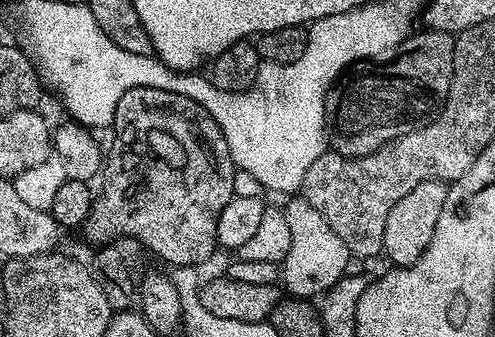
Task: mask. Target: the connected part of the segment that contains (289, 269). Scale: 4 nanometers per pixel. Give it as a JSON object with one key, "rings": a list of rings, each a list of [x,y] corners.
{"rings":[[[304,197],[290,199],[293,200],[284,204],[283,210],[287,225],[291,228],[291,249],[287,249],[287,257],[279,275],[283,280],[284,290],[290,296],[312,300],[313,295],[324,296],[326,291],[330,291],[346,275],[350,270],[351,252],[343,237],[339,237],[339,233],[335,233],[335,229],[327,225],[327,217],[323,217],[323,213],[319,213],[319,209],[311,205],[311,201]]]}

